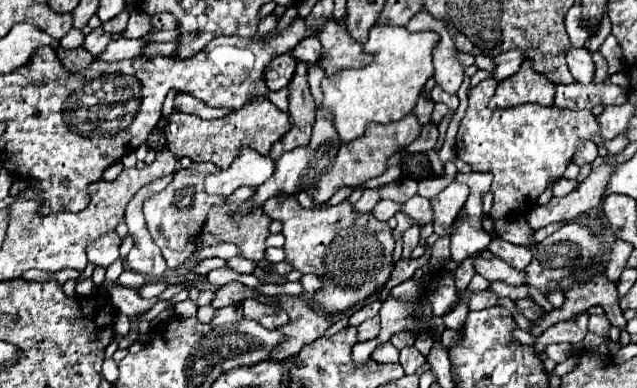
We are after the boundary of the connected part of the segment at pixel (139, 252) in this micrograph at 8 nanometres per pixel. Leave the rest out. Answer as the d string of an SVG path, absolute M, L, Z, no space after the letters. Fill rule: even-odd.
M171 174L163 176L159 180L153 180L151 184L147 184L145 188L141 188L135 194L135 198L129 202L129 206L125 210L125 224L129 228L129 236L133 238L133 248L127 254L127 264L129 264L129 270L139 272L147 278L161 278L163 272L167 270L167 266L165 266L165 260L163 260L157 244L153 242L153 238L145 226L141 206L149 196L161 192L171 180L173 180Z

